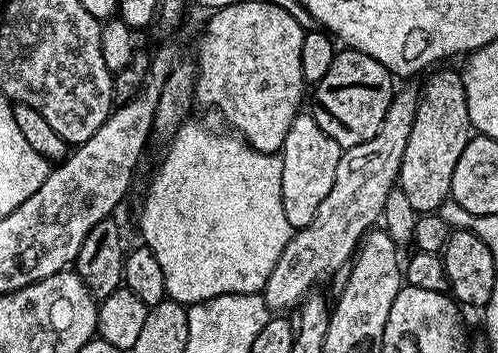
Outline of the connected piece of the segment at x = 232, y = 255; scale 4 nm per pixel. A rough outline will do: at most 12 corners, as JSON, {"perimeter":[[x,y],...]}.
{"perimeter":[[195,120],[140,210],[166,295],[261,293],[279,153]]}

